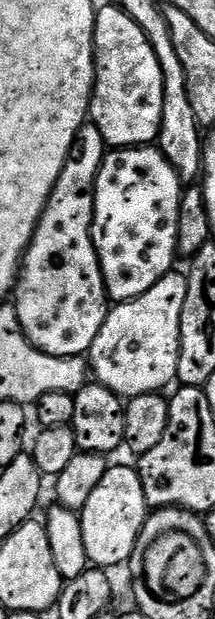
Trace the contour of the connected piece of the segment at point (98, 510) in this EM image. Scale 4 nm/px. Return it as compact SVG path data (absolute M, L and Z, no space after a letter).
M113 464L102 475L102 483L90 495L84 509L79 510L82 539L86 539L86 555L96 567L109 567L131 562L138 535L148 518L150 506L142 491L142 479L135 468Z

